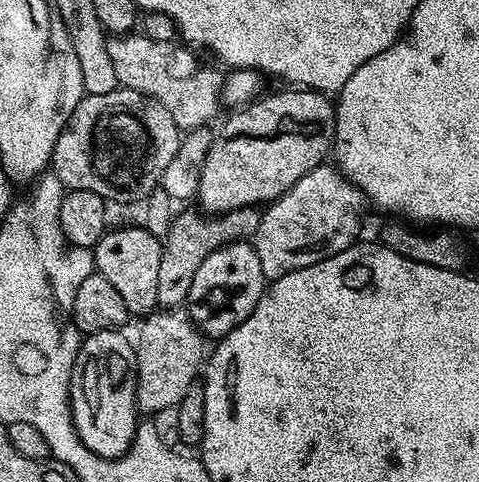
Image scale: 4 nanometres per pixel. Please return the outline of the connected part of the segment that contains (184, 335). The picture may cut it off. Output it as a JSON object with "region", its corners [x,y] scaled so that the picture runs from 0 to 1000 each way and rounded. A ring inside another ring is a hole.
{"region":[[[347,637],[336,645],[324,645],[303,660],[305,666],[288,683],[288,707],[284,699],[284,730],[288,734],[288,809],[284,828],[288,846],[299,859],[319,861],[336,849],[361,849],[384,828],[384,811],[401,803],[415,788],[418,768],[426,757],[426,732],[422,741],[424,693],[397,662],[397,651],[380,637]]]}

